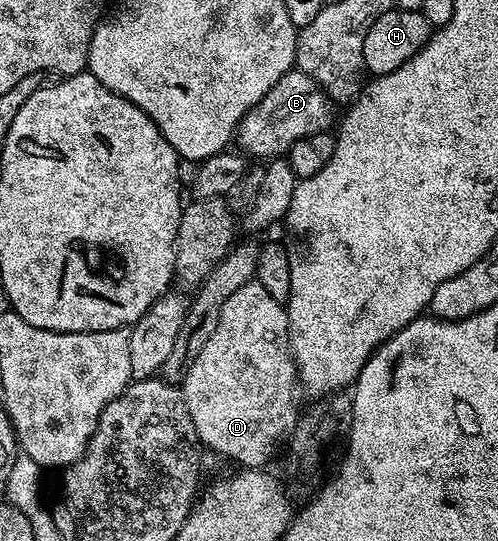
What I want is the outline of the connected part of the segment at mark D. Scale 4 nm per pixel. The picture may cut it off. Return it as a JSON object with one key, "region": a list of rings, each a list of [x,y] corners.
{"region":[[[252,282],[241,286],[241,290],[236,290],[230,298],[225,298],[225,306],[221,306],[221,318],[209,334],[209,342],[201,346],[201,350],[196,356],[190,357],[187,370],[183,373],[181,381],[185,406],[189,406],[189,418],[193,418],[193,426],[199,435],[200,445],[204,449],[212,448],[219,456],[224,456],[227,460],[232,460],[232,465],[243,468],[263,468],[271,460],[271,455],[275,452],[275,447],[279,444],[279,439],[286,437],[288,433],[296,427],[297,417],[300,415],[298,396],[301,396],[301,385],[299,383],[299,371],[295,368],[295,358],[291,354],[291,335],[289,334],[289,322],[287,321],[287,310],[284,305],[277,302],[258,282]]]}

